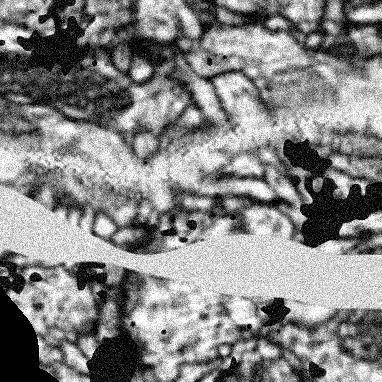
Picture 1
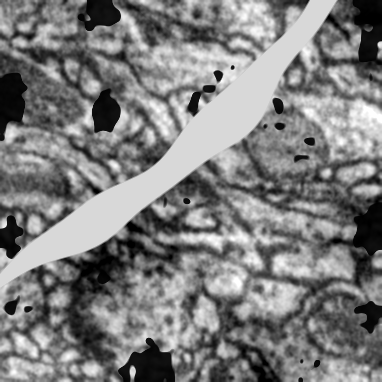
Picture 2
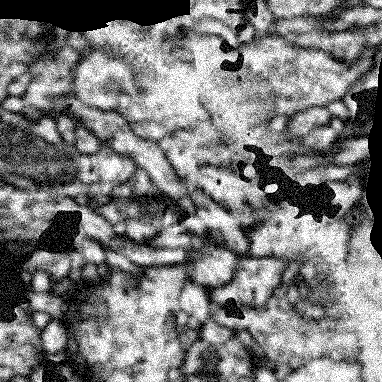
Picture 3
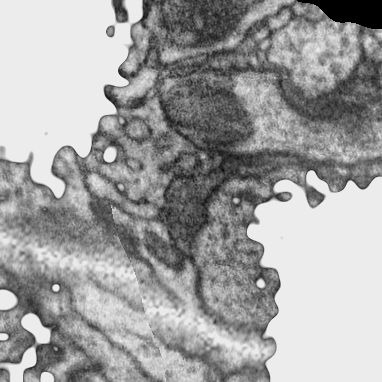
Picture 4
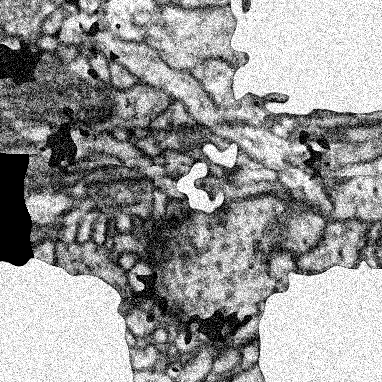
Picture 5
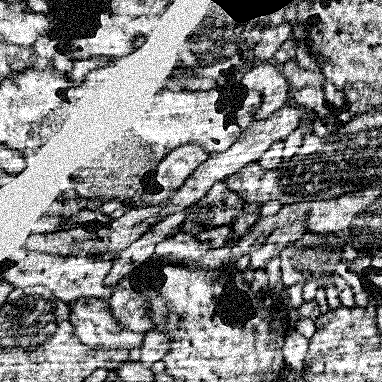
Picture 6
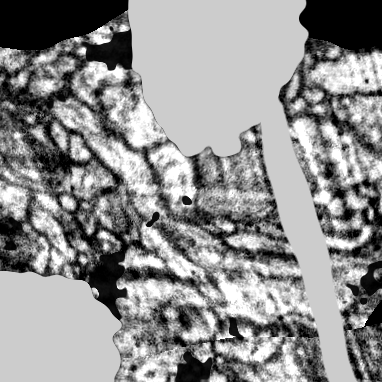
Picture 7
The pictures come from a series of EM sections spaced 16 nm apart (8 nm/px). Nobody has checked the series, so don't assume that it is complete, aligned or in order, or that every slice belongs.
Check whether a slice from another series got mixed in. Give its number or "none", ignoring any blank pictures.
4

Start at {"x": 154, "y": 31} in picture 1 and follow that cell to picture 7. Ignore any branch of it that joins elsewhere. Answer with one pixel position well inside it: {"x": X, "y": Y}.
{"x": 102, "y": 71}

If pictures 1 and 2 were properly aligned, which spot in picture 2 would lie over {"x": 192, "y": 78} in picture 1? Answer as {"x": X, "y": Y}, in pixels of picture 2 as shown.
{"x": 146, "y": 98}

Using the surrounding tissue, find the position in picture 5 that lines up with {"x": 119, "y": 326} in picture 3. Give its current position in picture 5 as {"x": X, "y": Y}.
{"x": 206, "y": 263}

